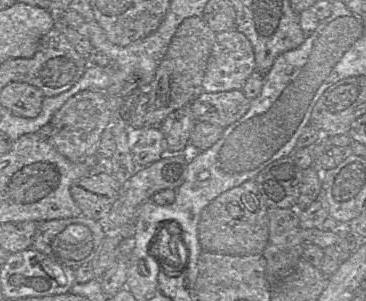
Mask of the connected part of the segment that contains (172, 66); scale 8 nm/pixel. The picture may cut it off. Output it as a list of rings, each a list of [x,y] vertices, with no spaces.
[[[192,16],[183,20],[147,88],[150,107],[146,114],[146,126],[159,126],[170,113],[187,106],[204,92],[203,78],[215,41],[216,33],[202,17]]]

